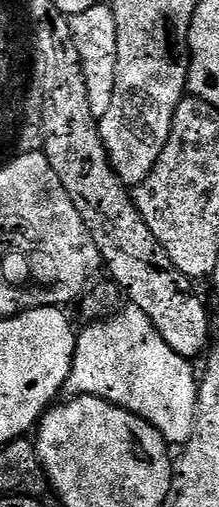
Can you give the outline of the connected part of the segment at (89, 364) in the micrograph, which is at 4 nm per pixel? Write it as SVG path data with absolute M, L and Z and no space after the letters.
M126 304L108 317L88 324L87 329L80 330L76 341L75 357L72 359L71 373L63 388L69 397L79 395L99 396L99 398L129 412L151 424L165 442L182 446L190 439L194 428L195 409L197 408L197 373L194 373L192 362L175 353L158 330L151 324L150 318L138 306Z

